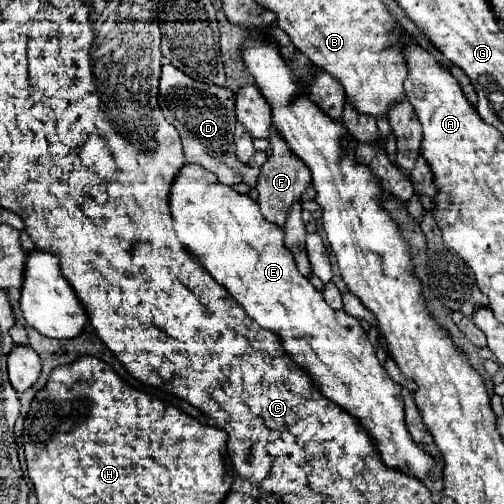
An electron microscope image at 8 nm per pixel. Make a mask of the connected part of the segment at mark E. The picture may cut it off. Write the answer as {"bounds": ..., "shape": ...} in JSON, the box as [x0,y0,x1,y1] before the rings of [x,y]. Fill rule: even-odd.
{"bounds":[168,164,434,480],"shape":[[[188,164],[180,168],[176,178],[172,180],[168,202],[176,236],[202,262],[202,266],[212,274],[212,278],[216,278],[232,294],[232,298],[246,310],[246,314],[252,320],[280,336],[286,352],[298,364],[302,364],[308,370],[308,374],[314,376],[314,384],[326,398],[330,398],[346,412],[362,420],[366,430],[374,436],[378,450],[382,452],[384,464],[388,464],[390,468],[408,470],[410,476],[424,480],[428,470],[434,466],[434,460],[412,440],[406,428],[404,400],[400,394],[402,386],[396,384],[386,374],[386,368],[378,362],[376,350],[370,344],[360,322],[342,310],[332,310],[326,304],[322,292],[318,292],[308,278],[300,276],[294,264],[294,256],[284,244],[284,230],[274,222],[268,222],[262,216],[260,206],[248,194],[238,194],[232,186],[220,184],[214,172],[208,172],[198,164]]]}

